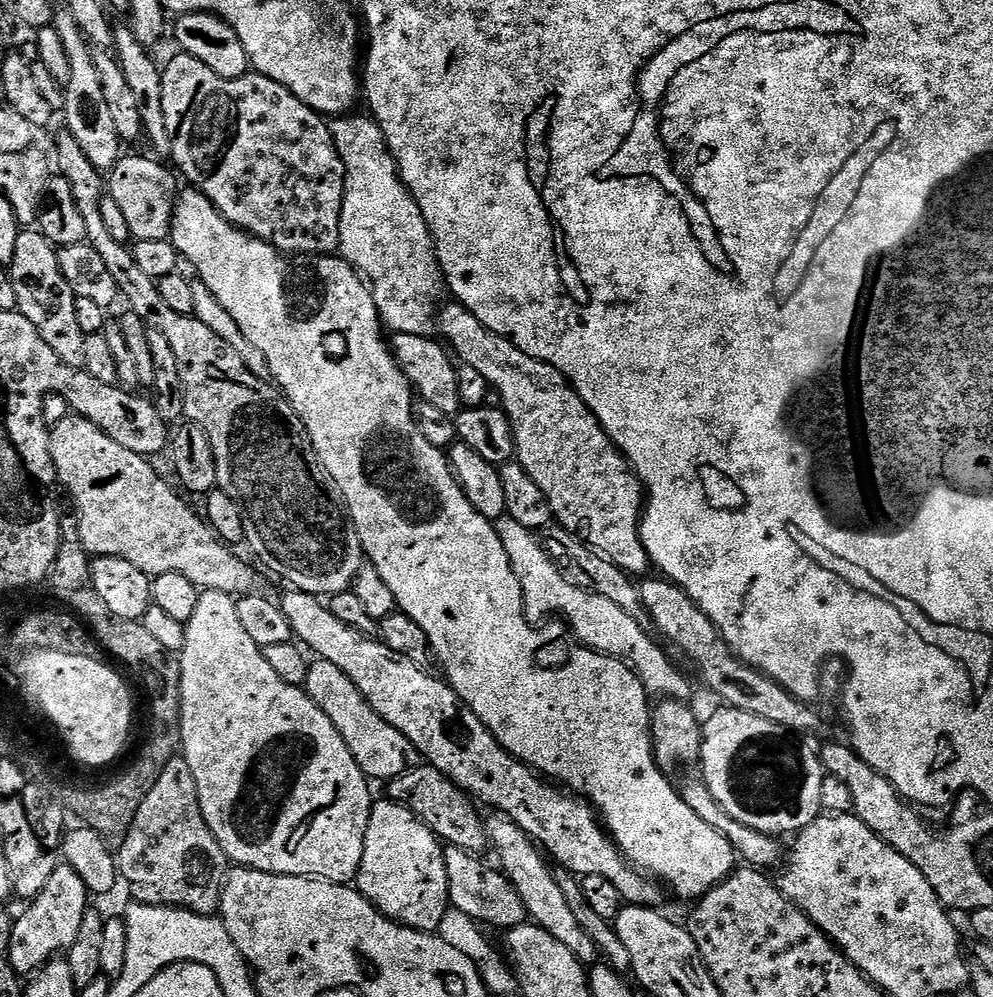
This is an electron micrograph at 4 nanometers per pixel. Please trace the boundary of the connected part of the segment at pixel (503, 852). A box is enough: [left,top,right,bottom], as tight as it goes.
[486,814,598,966]

